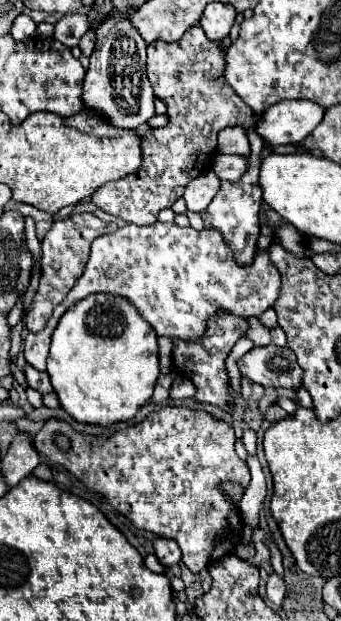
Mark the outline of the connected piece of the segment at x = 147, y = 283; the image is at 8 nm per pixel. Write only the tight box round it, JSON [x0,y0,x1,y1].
[25,222,281,370]

